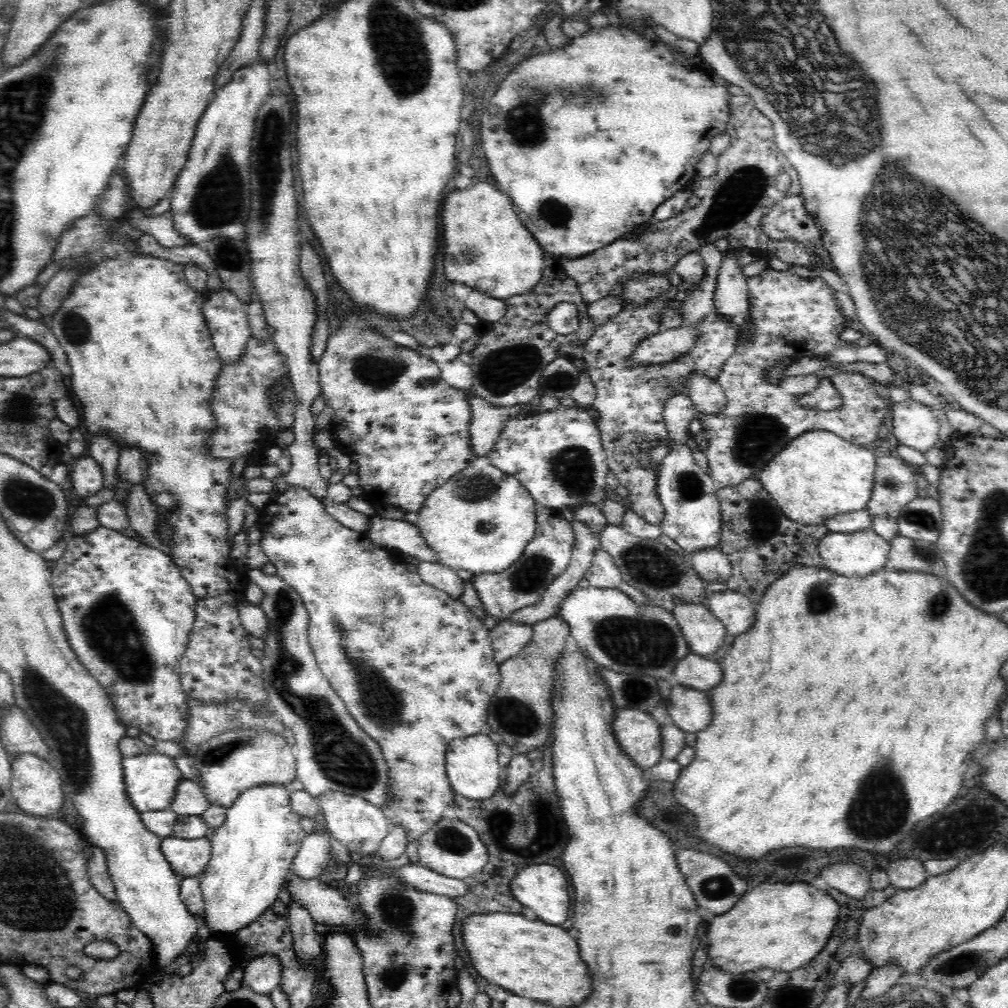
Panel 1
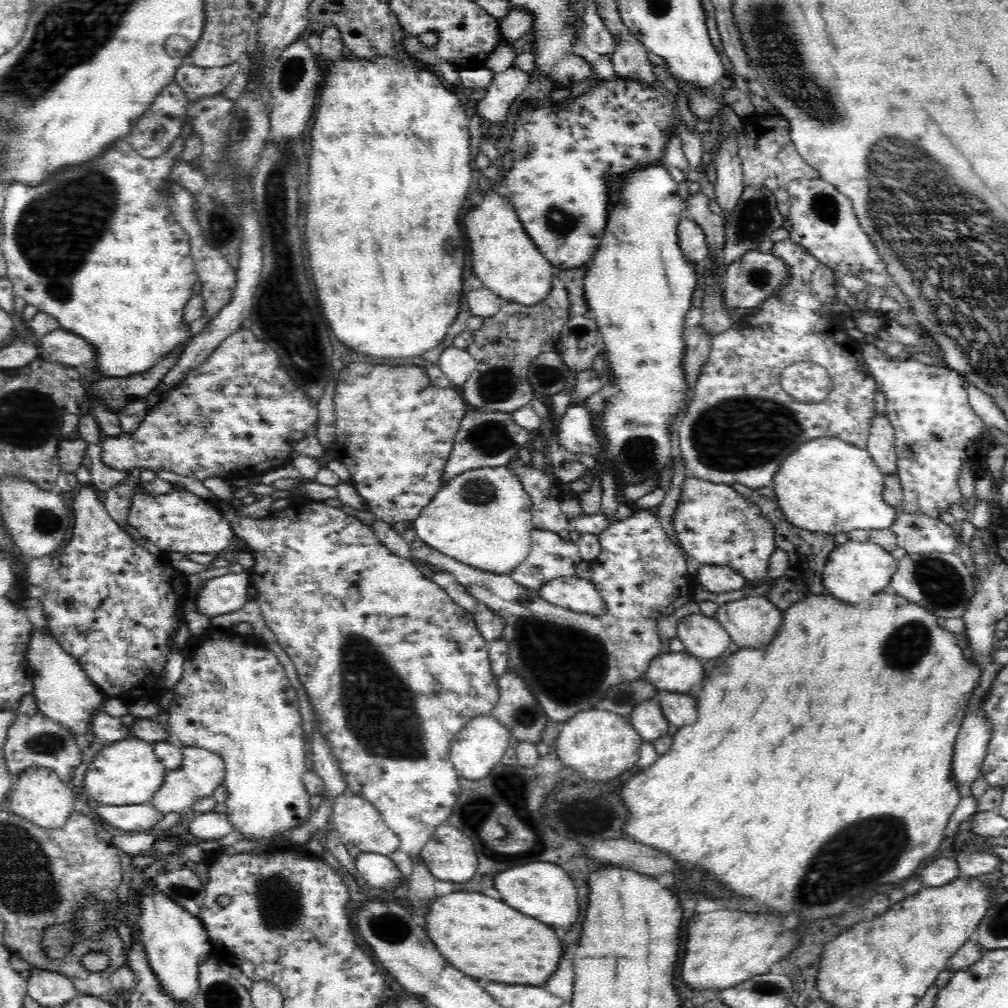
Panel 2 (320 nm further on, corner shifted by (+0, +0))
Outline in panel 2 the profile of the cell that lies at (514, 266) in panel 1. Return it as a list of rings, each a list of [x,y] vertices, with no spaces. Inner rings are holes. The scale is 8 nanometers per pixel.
[[[495,186],[491,190],[484,202],[464,218],[466,234],[472,246],[472,268],[482,280],[483,286],[505,301],[520,302],[526,306],[538,304],[550,294],[554,266],[542,256],[524,232],[512,208],[513,204],[508,202],[508,198],[500,200],[500,194],[506,192],[502,186]]]

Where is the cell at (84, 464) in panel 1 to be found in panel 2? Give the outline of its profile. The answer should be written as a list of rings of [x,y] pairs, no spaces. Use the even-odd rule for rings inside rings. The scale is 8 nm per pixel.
[[[240,329],[224,339],[210,354],[207,362],[182,378],[182,384],[168,390],[159,403],[150,409],[134,432],[122,431],[118,436],[101,441],[102,462],[110,469],[128,471],[146,468],[166,470],[204,480],[217,476],[226,480],[253,479],[269,470],[290,464],[292,432],[314,429],[318,407],[290,380],[276,353],[255,337],[250,329]]]

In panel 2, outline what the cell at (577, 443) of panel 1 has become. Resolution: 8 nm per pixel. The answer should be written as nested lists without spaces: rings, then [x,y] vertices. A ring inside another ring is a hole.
[[[572,403],[563,414],[558,426],[558,443],[576,454],[591,455],[605,448],[596,437],[594,414],[586,403]]]

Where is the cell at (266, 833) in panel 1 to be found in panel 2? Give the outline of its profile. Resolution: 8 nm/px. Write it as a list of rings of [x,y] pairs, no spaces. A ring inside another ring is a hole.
[[[237,635],[232,642],[224,640],[222,644],[224,644],[224,650],[208,650],[206,652],[206,642],[204,642],[202,646],[198,646],[198,648],[204,648],[204,650],[196,650],[194,658],[183,662],[181,678],[171,691],[172,698],[168,704],[169,719],[167,724],[171,728],[172,743],[176,743],[180,747],[200,747],[215,752],[222,758],[225,764],[224,785],[228,789],[228,798],[225,802],[227,806],[226,815],[228,815],[228,819],[232,823],[232,828],[239,830],[244,839],[260,839],[270,845],[272,839],[275,840],[278,834],[299,824],[304,824],[311,813],[310,810],[312,810],[310,807],[310,793],[306,791],[306,787],[302,782],[303,774],[306,772],[306,738],[302,729],[302,715],[298,706],[298,696],[290,684],[290,680],[286,677],[284,667],[280,665],[278,658],[276,658],[276,654],[268,649],[268,646],[262,648],[264,643],[259,641],[259,645],[256,646],[256,644],[252,644],[250,636]]]

